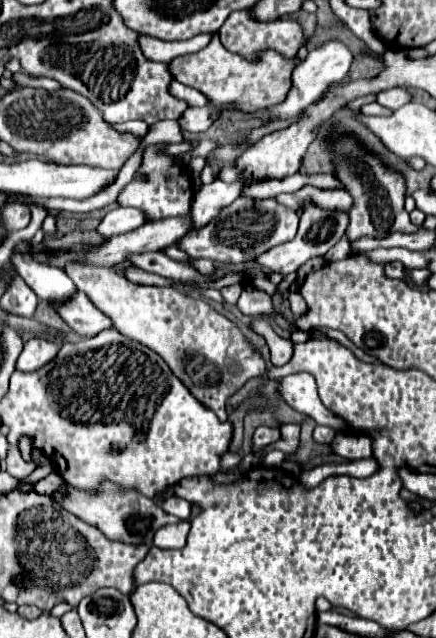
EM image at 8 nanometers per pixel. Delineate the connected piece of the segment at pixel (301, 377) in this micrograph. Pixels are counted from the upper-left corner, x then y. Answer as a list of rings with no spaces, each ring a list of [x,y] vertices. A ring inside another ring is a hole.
[[[295,373],[295,375],[283,377],[277,391],[291,409],[295,409],[301,415],[311,415],[311,419],[317,425],[327,425],[337,433],[341,433],[341,429],[345,427],[345,423],[339,417],[335,417],[329,409],[325,409],[325,405],[321,403],[313,375]]]

